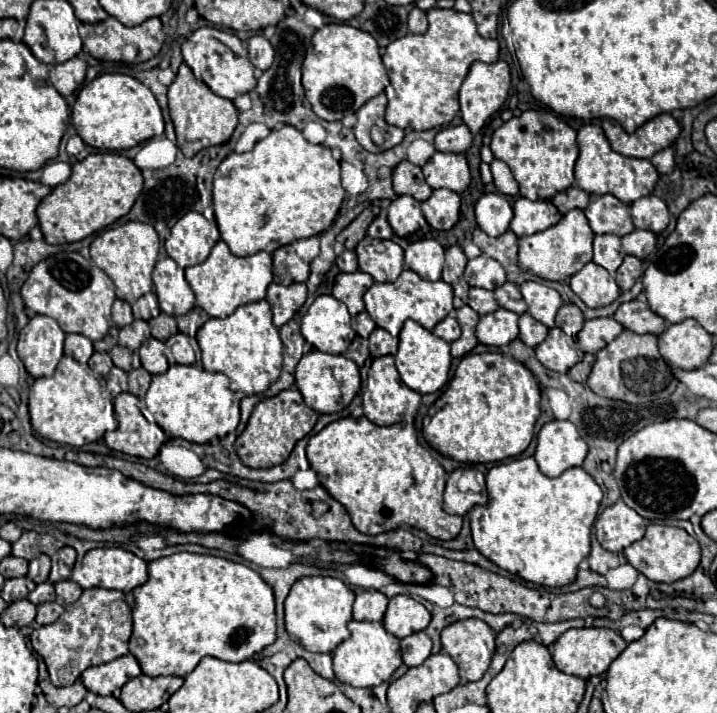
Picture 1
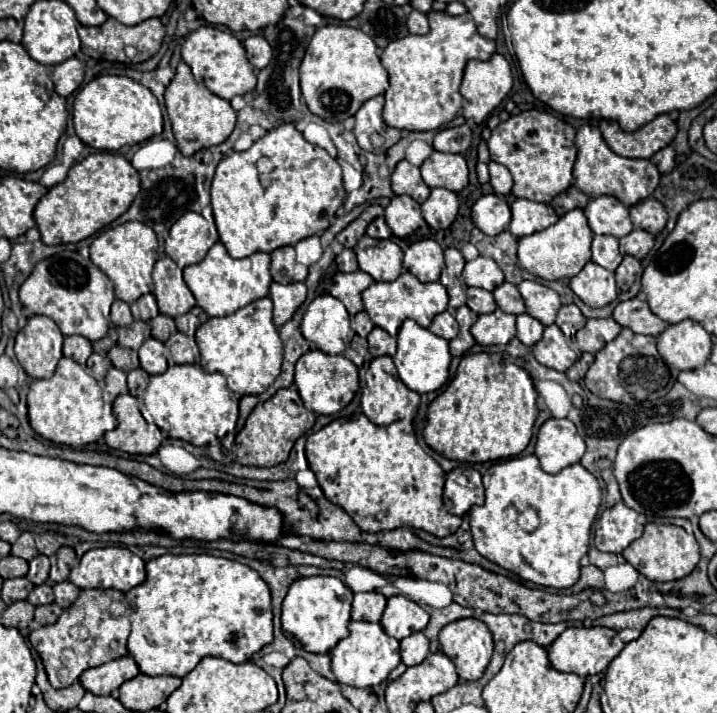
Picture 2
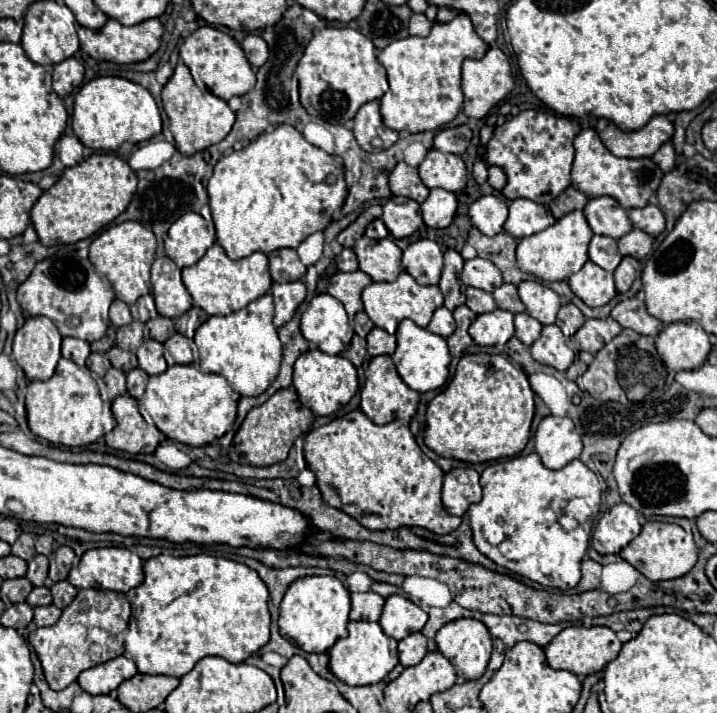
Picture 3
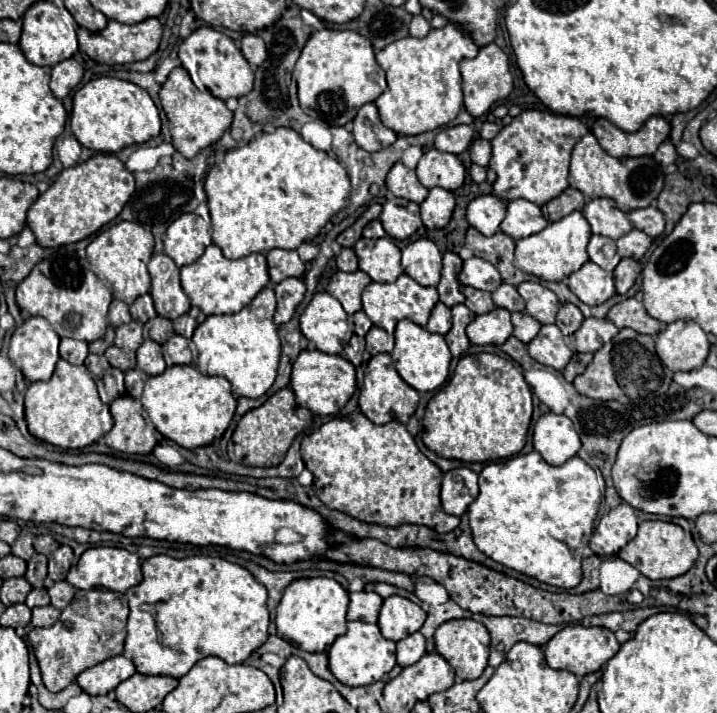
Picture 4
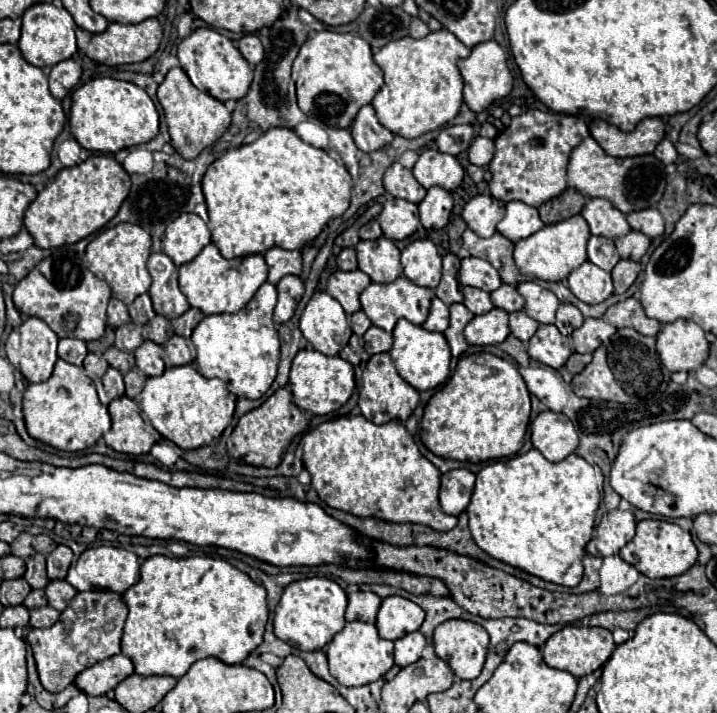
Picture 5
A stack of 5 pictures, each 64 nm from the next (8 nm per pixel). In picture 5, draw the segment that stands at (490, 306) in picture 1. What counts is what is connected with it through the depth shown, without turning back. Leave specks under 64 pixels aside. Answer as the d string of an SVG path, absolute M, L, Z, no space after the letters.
M464 286L462 292L464 292L464 306L470 312L474 312L474 314L486 314L486 312L490 312L494 308L488 292L472 288L472 286Z

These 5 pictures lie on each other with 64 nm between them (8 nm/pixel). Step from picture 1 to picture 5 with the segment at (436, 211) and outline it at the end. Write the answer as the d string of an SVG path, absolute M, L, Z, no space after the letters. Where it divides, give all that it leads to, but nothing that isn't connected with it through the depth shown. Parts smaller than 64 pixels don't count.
M438 186L430 188L426 198L418 204L422 226L426 230L440 230L440 228L444 228L448 224L452 206L454 206L454 200L452 200L452 194L448 190L438 188Z

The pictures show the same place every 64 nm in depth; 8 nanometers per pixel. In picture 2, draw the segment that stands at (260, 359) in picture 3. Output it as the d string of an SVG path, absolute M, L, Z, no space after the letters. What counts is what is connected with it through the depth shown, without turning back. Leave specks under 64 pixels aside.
M260 298L236 310L230 316L210 318L196 330L196 344L200 348L200 364L206 372L220 372L226 376L228 387L238 394L262 394L280 374L282 340L272 322L272 300Z

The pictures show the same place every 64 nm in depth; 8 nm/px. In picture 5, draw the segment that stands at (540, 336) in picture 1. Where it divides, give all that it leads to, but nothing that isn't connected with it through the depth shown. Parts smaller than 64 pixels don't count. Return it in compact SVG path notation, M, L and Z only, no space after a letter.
M522 310L520 312L512 312L510 314L510 330L518 340L528 342L534 336L534 332L538 330L538 322L532 320L530 316L526 316Z

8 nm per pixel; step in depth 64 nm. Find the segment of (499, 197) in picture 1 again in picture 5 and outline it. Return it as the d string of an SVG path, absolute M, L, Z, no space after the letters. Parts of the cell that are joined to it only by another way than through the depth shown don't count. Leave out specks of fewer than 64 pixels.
M490 194L474 196L464 206L462 218L476 234L480 234L482 238L490 238L496 232L498 222L504 218L504 202L492 198Z

